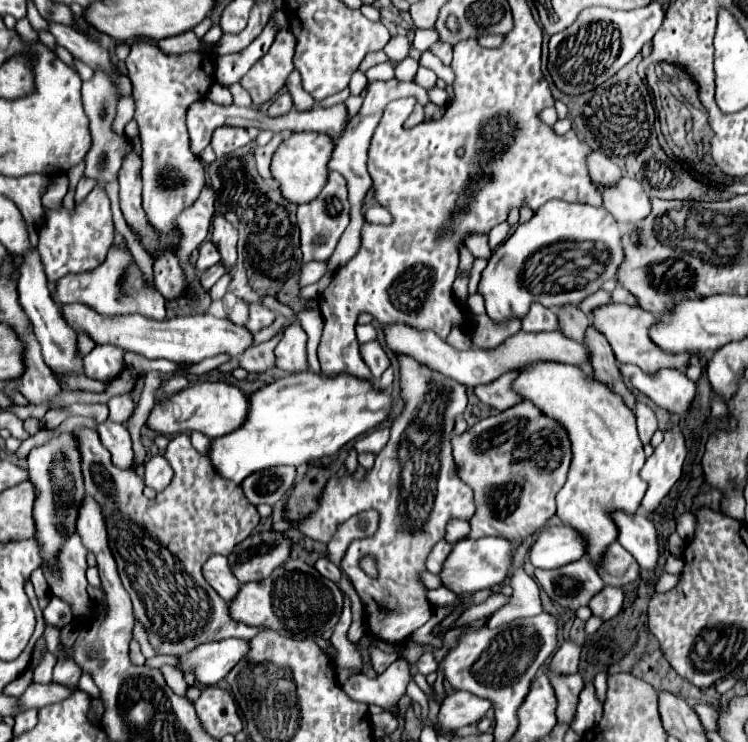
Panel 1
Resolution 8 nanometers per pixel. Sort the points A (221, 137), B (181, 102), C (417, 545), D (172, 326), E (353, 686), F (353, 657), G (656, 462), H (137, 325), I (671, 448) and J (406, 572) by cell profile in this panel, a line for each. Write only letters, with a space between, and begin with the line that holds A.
A
B
C J
D H
E
F
G I

